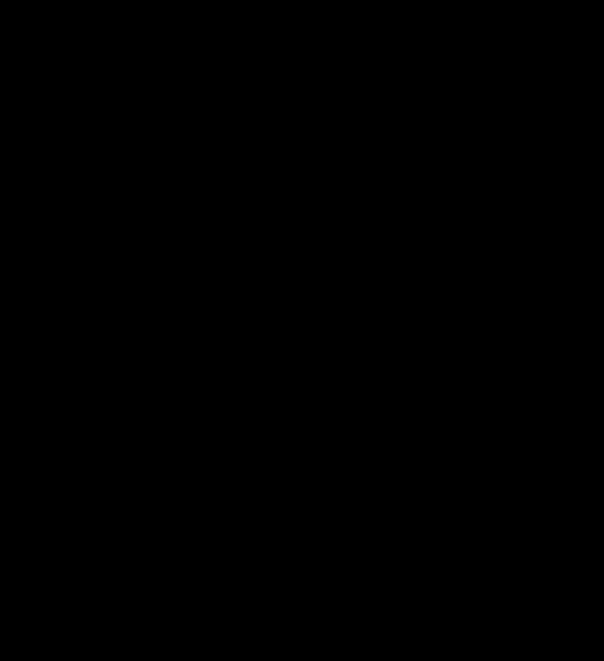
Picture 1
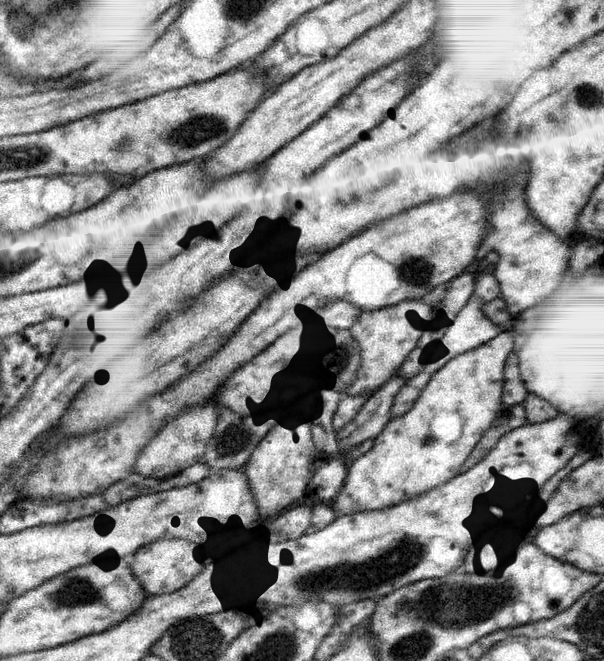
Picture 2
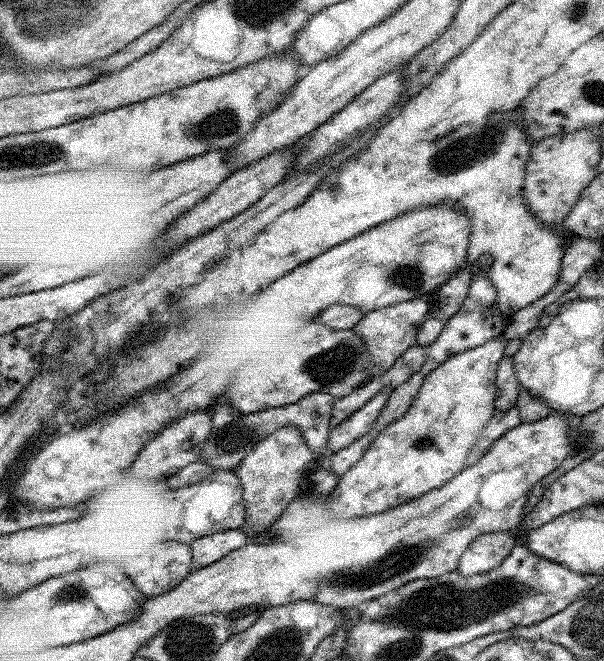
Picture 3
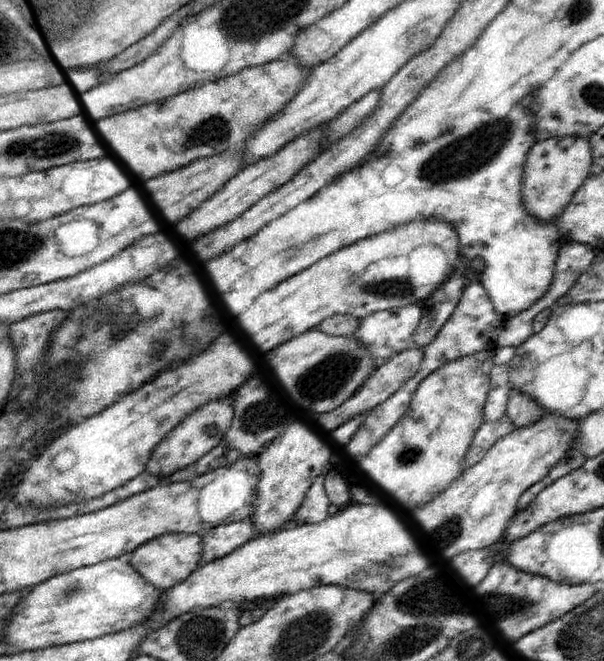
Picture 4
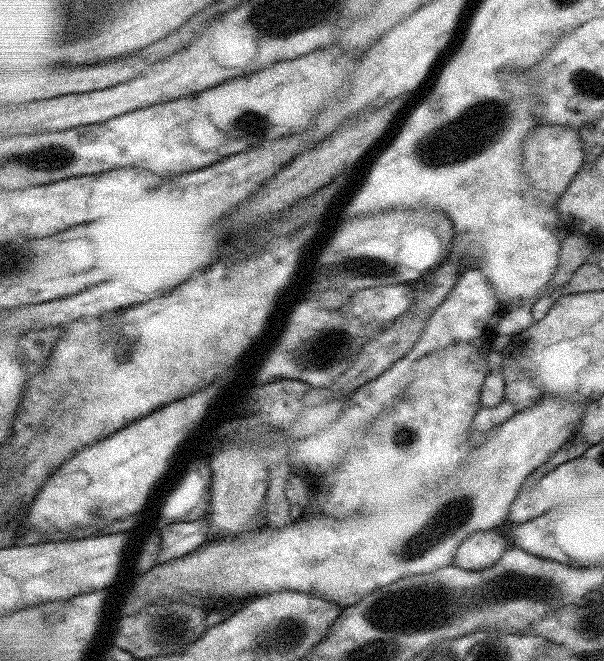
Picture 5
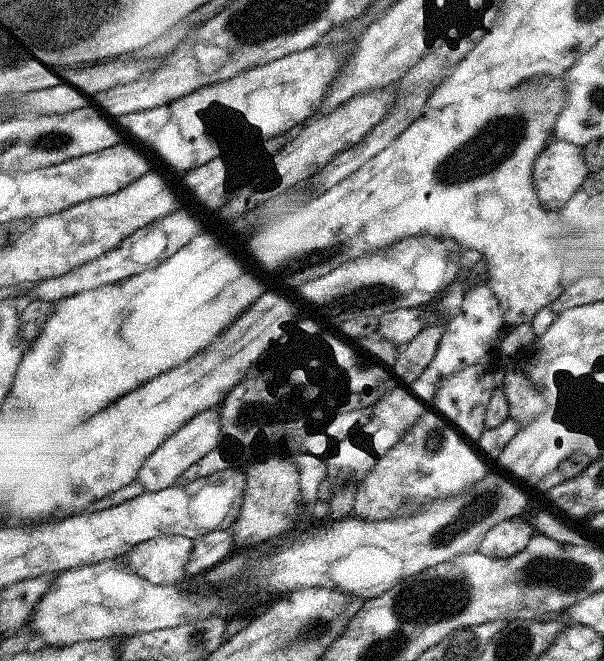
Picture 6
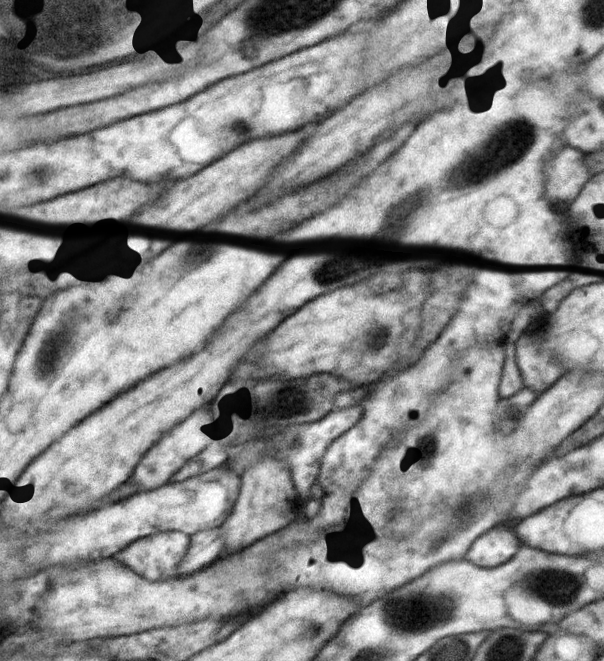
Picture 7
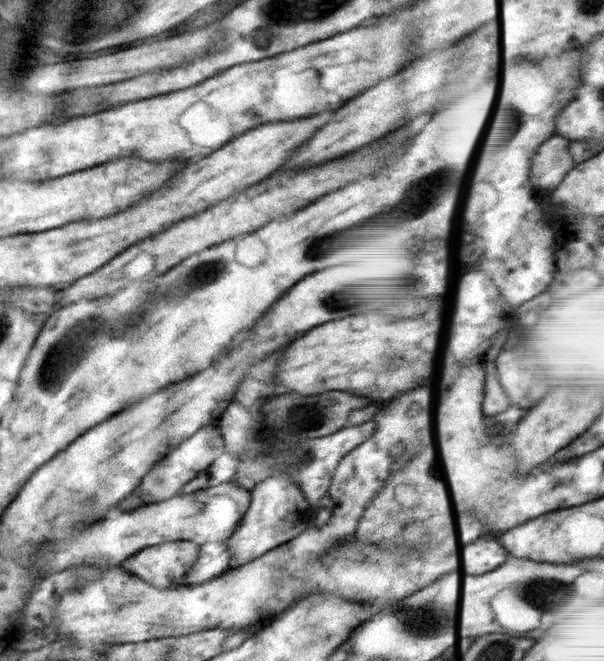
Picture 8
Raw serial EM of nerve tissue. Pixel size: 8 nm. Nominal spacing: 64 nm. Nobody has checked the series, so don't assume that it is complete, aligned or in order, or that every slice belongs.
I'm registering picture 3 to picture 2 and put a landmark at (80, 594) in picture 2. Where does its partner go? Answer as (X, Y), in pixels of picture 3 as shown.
(72, 596)

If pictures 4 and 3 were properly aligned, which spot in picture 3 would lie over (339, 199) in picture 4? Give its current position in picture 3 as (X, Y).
(352, 189)

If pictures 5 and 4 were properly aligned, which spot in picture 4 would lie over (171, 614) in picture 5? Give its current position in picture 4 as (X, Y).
(204, 620)

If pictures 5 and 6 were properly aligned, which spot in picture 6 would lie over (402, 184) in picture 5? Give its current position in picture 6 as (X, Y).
(413, 206)

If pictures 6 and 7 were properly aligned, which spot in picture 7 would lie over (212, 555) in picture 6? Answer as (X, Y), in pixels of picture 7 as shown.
(209, 551)

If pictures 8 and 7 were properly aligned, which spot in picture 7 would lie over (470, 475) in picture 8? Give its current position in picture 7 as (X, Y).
(486, 462)

